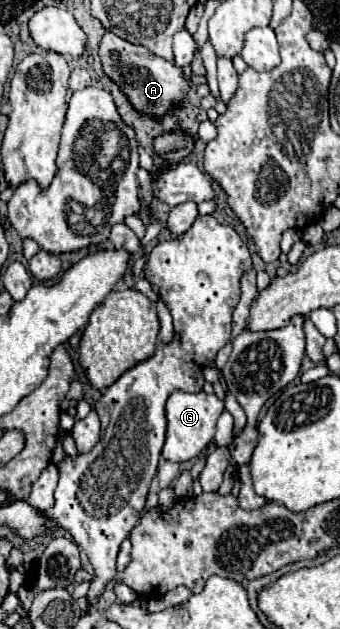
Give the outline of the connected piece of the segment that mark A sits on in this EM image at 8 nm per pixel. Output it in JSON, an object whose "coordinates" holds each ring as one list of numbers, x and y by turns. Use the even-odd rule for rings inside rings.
{"coordinates":[[105,32,101,44,99,44,99,56,103,62,105,74,115,80,121,90,127,94,135,110,149,112,155,116,163,116,169,112,171,104,185,98,185,92,191,84,199,84,201,78,195,78,195,82,185,80,183,70,179,70,173,62,167,62,155,54,151,54,145,46,133,46,131,42,125,42,123,38]]}

